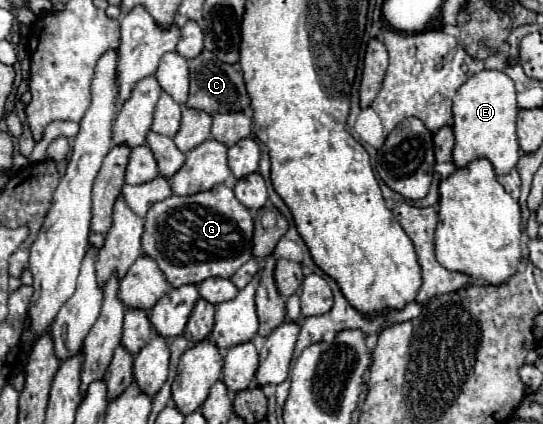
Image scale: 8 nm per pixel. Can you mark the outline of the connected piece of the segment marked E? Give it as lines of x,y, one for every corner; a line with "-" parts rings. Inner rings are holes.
481,71
473,75
453,99
453,133
455,133
455,149
453,163
457,167
465,167
475,159
489,159
497,175
505,175
519,161
519,141
515,133
517,119
517,99
513,81
501,71

